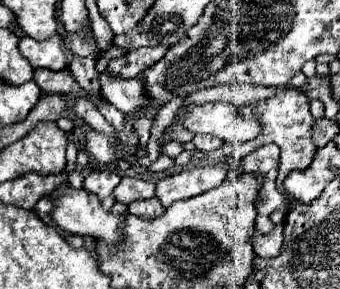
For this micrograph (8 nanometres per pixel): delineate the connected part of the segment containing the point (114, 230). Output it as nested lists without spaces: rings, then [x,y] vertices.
[[[66,186],[66,188],[58,188],[50,194],[50,198],[54,200],[54,208],[50,212],[54,224],[68,232],[68,234],[78,234],[78,236],[98,236],[102,240],[108,240],[110,244],[118,242],[120,240],[120,220],[122,216],[120,214],[110,214],[106,212],[104,208],[100,208],[100,202],[98,202],[98,196],[92,194],[92,192],[86,192],[84,188],[76,190],[72,186]]]

